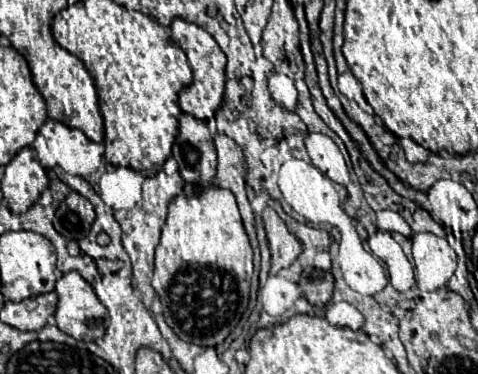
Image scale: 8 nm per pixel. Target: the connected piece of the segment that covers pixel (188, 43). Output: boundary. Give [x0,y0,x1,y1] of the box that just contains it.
[170,17,226,121]

